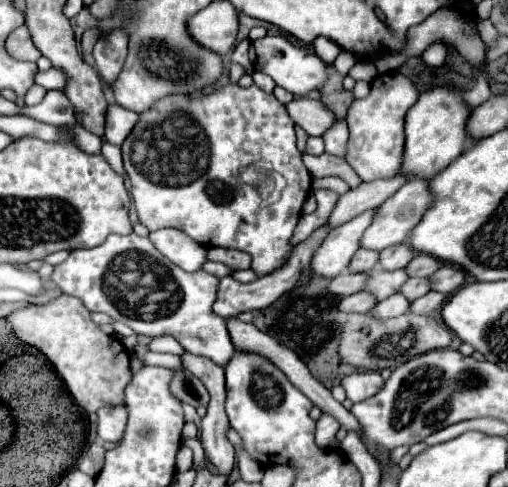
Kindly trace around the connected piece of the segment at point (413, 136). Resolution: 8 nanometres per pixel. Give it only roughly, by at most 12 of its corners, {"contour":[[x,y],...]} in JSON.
{"contour":[[448,86],[406,114],[402,174],[432,180],[466,148],[470,108]]}

